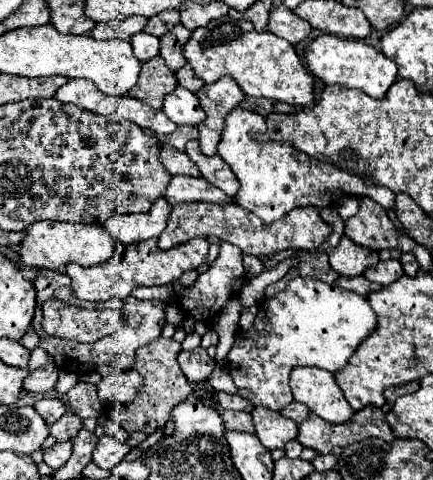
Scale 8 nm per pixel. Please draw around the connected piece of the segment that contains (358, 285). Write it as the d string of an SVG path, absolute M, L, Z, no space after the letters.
M359 275L359 277L339 277L337 281L335 281L335 285L337 287L343 287L343 289L347 289L347 291L357 291L357 293L361 293L363 297L375 287L371 281L367 281L363 275Z

